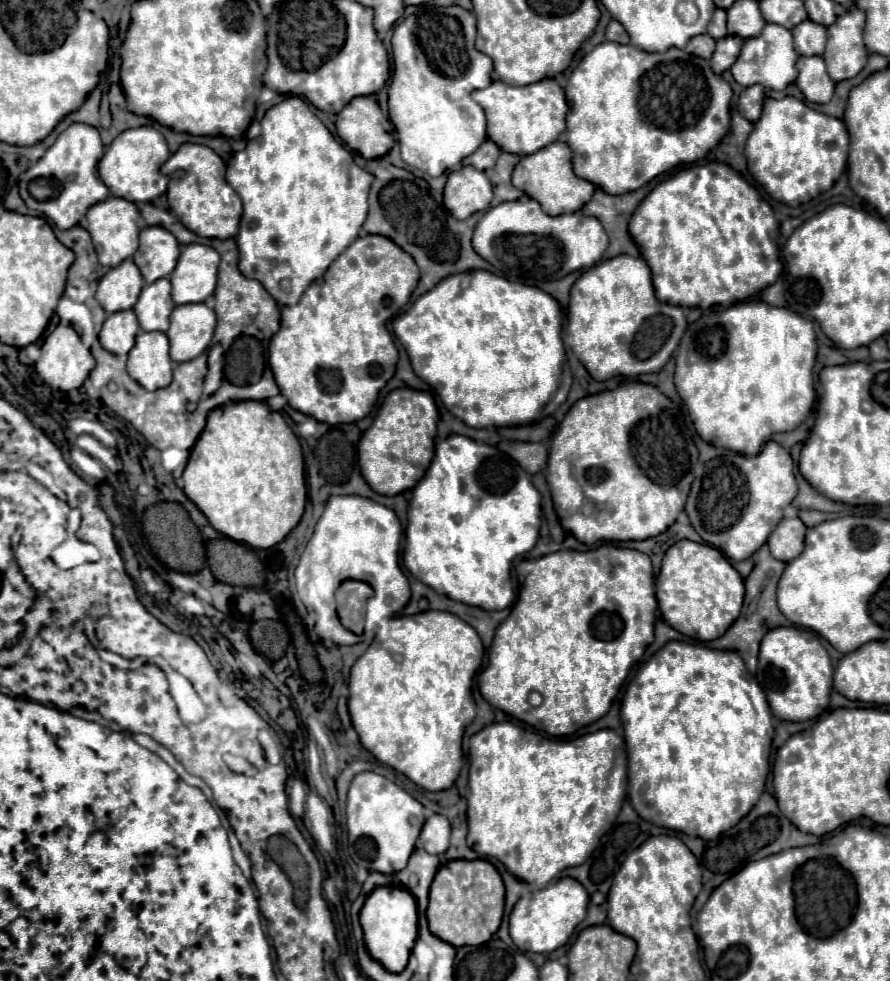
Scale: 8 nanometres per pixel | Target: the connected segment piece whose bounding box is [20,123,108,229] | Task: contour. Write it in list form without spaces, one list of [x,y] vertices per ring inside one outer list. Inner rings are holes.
[[[72,123],[64,133],[60,133],[56,143],[46,151],[46,155],[22,175],[20,195],[22,195],[24,203],[28,205],[28,209],[34,209],[34,211],[46,215],[50,221],[56,223],[58,229],[70,229],[70,227],[78,225],[78,221],[86,215],[88,207],[92,207],[94,203],[108,197],[108,187],[102,183],[102,179],[96,173],[98,161],[102,155],[104,155],[104,145],[100,141],[98,129],[92,125],[84,125],[84,123]],[[38,177],[58,181],[60,195],[56,195],[54,199],[48,199],[48,201],[34,199],[28,193],[28,183],[30,183],[30,179],[38,179]]]

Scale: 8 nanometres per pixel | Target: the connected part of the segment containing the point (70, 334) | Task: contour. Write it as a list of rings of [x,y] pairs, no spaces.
[[[58,325],[46,339],[42,345],[42,357],[36,363],[36,373],[40,375],[40,379],[60,391],[72,391],[82,387],[84,379],[88,377],[88,373],[94,369],[94,357],[90,353],[88,347],[84,347],[84,343],[80,341],[78,333],[72,327],[66,325]]]

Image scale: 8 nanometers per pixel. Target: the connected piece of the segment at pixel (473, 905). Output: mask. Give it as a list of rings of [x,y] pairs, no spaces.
[[[484,859],[476,861],[448,861],[440,867],[434,883],[430,887],[428,923],[432,935],[442,941],[462,947],[462,945],[482,945],[500,927],[504,915],[504,883],[492,863]]]

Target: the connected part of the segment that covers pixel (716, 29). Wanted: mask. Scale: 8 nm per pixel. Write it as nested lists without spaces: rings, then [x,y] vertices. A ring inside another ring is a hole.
[[[716,9],[712,21],[710,21],[710,27],[708,27],[708,35],[714,37],[714,39],[722,39],[726,37],[726,11],[722,9]]]

